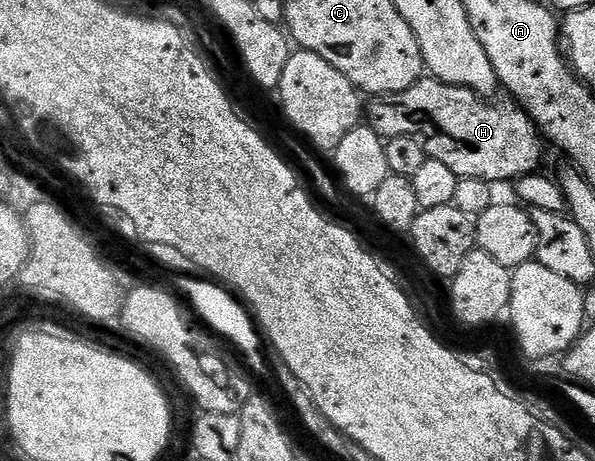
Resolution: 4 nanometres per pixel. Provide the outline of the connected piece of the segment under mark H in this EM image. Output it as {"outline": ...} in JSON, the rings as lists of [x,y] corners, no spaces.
{"outline":[[[428,76],[406,88],[406,92],[369,97],[366,102],[366,110],[368,106],[366,122],[385,140],[398,136],[417,138],[429,158],[442,160],[442,164],[447,164],[450,172],[454,172],[459,178],[477,178],[499,184],[508,181],[511,183],[521,178],[523,174],[537,173],[541,169],[540,161],[544,158],[545,143],[542,141],[540,131],[533,124],[532,117],[511,100],[492,101],[496,100],[489,100],[487,97],[475,94],[473,90],[438,82]]]}

